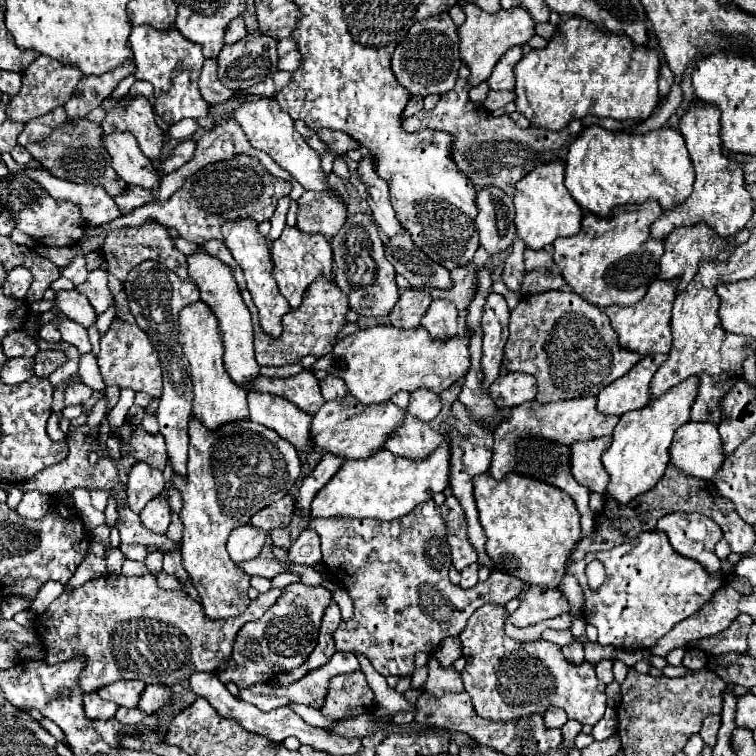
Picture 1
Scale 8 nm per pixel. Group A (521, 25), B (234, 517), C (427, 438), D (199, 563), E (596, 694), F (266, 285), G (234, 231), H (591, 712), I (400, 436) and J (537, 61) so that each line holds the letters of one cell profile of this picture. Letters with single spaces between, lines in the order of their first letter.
A
B D
C I
E H
F G
J

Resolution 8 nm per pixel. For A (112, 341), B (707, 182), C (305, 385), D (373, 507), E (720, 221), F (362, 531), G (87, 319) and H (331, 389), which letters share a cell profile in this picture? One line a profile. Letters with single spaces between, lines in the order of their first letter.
A
B E
C
D
F
G
H

